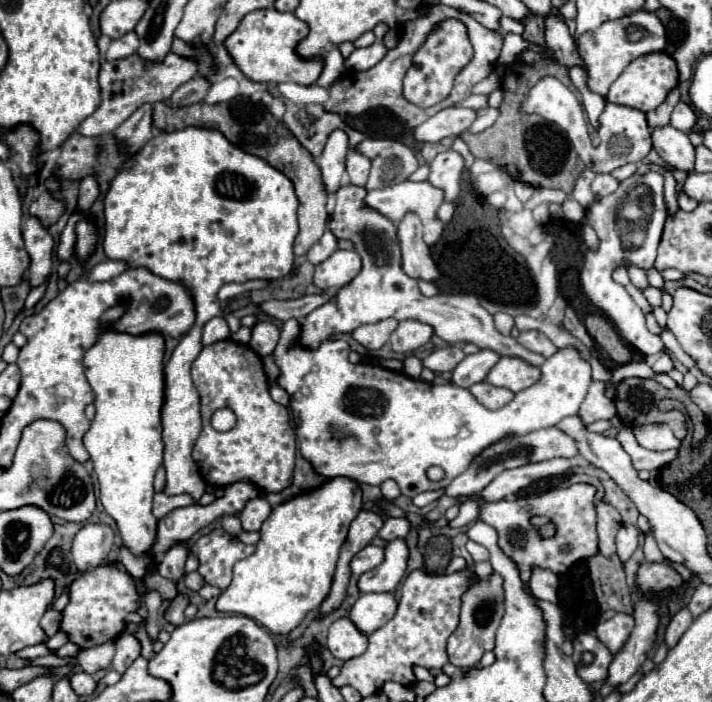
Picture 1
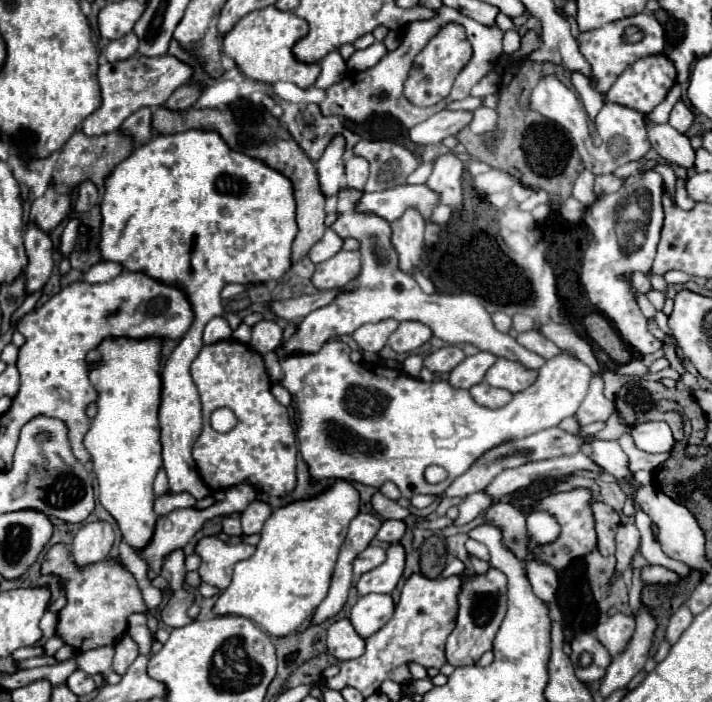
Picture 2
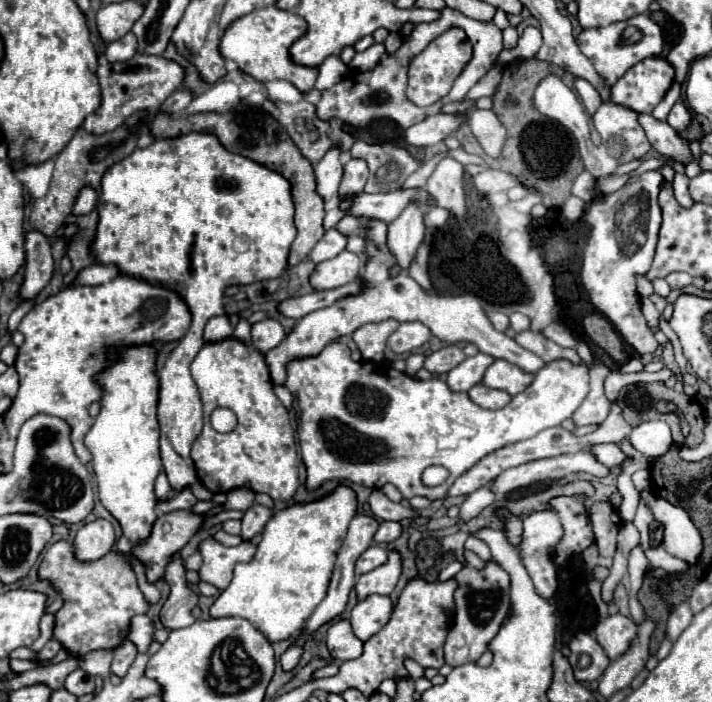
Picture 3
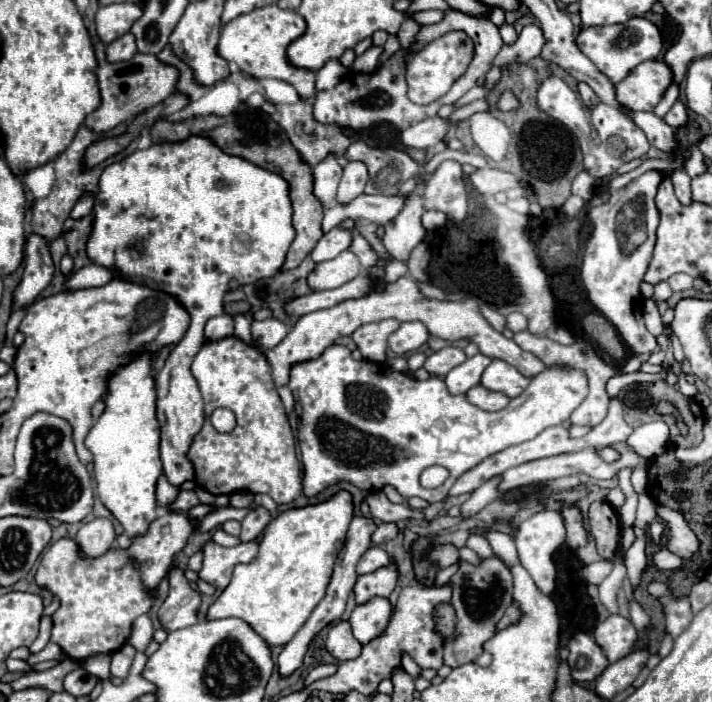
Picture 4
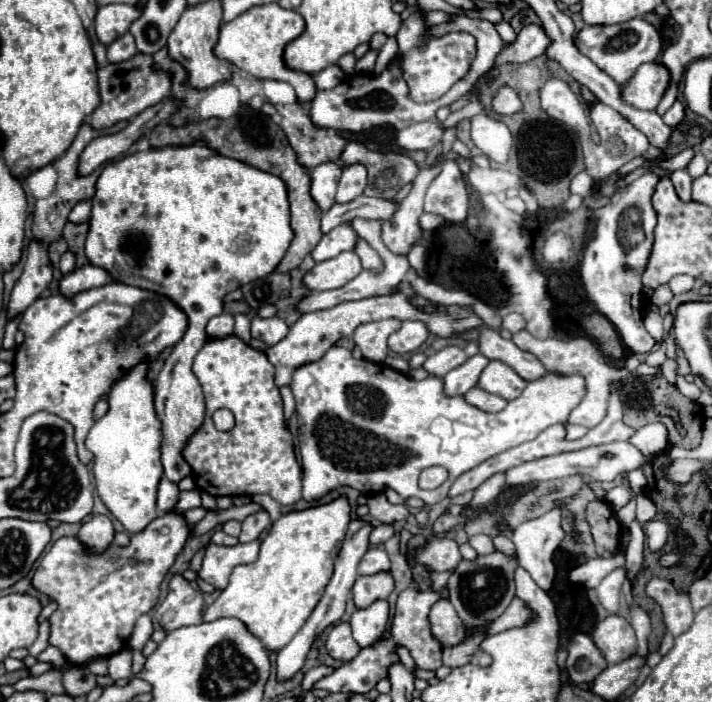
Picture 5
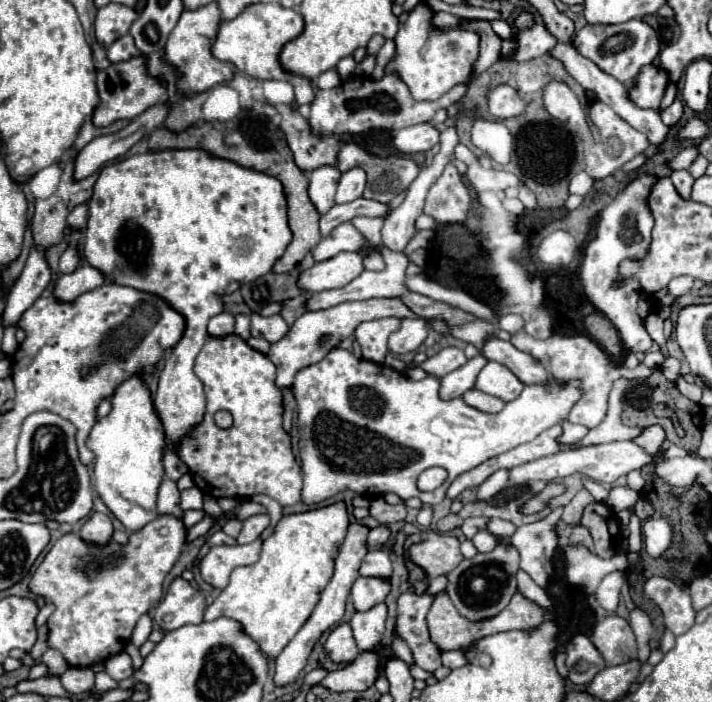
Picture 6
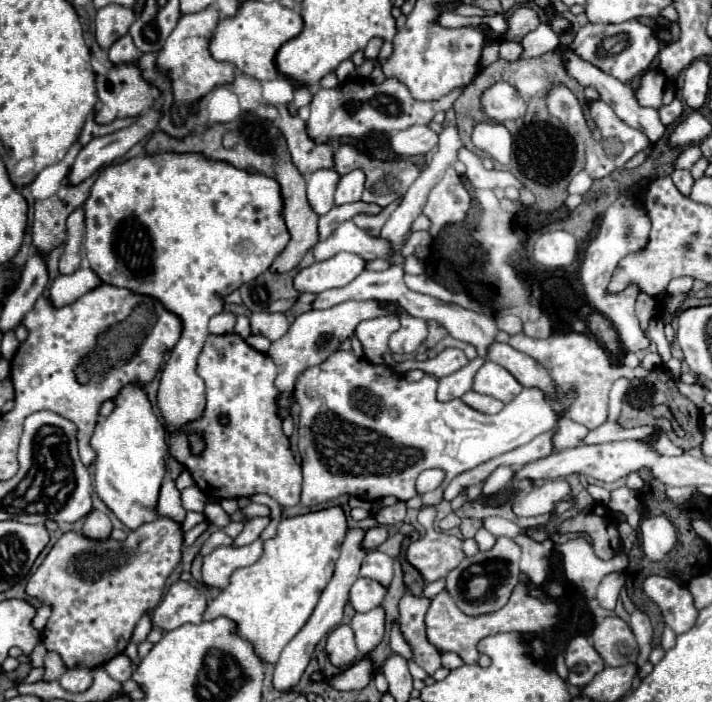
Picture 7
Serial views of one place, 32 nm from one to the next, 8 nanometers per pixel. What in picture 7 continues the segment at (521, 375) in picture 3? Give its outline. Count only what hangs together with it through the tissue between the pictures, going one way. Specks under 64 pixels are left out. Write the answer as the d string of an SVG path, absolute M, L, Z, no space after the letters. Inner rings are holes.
M486 360L474 376L472 390L498 398L500 402L508 404L510 400L514 400L518 396L522 386L518 384L518 380L514 380L514 376L510 376L510 372L506 372L506 368Z

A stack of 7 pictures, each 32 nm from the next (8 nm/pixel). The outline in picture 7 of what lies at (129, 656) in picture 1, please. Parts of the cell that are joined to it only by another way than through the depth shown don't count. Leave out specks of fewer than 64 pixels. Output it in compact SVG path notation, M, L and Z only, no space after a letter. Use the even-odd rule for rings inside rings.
M124 654L114 656L114 658L112 658L110 662L106 662L102 668L104 668L114 680L118 680L118 682L124 682L124 680L128 680L128 678L132 676L130 660L128 660Z

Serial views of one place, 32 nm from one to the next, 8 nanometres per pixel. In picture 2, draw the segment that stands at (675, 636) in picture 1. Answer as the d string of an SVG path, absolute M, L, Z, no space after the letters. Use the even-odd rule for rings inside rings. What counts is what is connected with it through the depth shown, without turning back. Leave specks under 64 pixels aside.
M682 604L670 618L670 624L666 628L666 640L670 640L670 644L674 644L678 640L678 636L692 624L692 612L688 610L686 604Z

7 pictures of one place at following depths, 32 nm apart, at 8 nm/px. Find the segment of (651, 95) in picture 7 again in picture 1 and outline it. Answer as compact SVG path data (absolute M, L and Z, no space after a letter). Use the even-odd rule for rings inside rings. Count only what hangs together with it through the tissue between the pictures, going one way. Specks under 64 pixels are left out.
M654 52L650 56L640 56L638 60L634 60L626 66L622 76L618 76L618 80L610 86L608 102L630 106L630 108L636 108L646 114L650 110L658 108L658 104L662 104L662 100L666 100L668 92L676 84L678 84L678 68L674 68L674 60L670 60L670 56L664 52Z

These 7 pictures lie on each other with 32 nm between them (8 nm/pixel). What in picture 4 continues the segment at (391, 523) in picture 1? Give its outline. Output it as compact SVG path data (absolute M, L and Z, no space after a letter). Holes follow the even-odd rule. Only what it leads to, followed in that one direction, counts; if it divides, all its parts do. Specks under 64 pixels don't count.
M380 524L378 528L376 528L376 532L372 534L372 544L384 544L384 542L388 542L388 540L392 540L394 536L398 534L398 528L396 528L396 524Z

